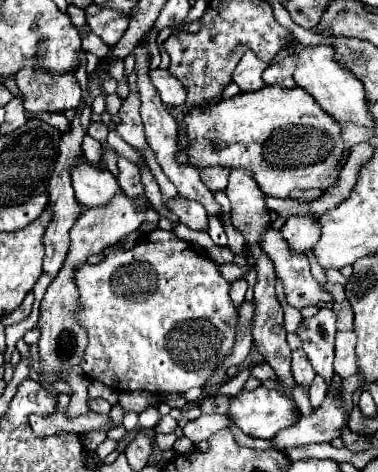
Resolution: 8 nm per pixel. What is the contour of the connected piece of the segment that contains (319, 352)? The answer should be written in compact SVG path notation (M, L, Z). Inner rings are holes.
M327 307L319 309L317 315L305 319L297 329L303 349L307 353L309 363L313 365L315 373L321 375L331 387L335 371L333 371L333 343L335 343L335 313Z

